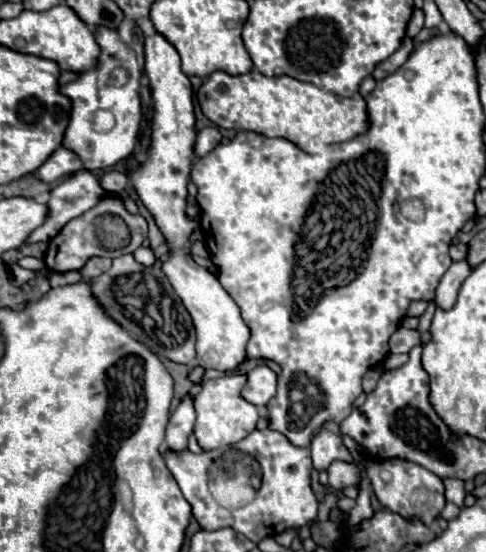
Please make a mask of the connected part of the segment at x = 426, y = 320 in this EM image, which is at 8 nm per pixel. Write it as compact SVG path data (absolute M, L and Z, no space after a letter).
M431 300L429 302L429 306L425 311L425 313L419 317L419 325L417 330L420 333L423 333L429 330L435 310L436 310L435 302Z

